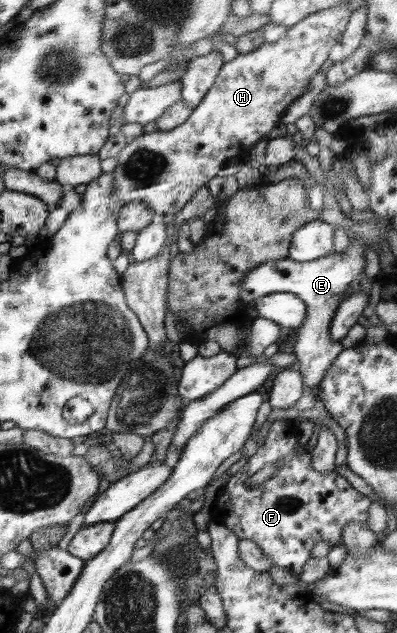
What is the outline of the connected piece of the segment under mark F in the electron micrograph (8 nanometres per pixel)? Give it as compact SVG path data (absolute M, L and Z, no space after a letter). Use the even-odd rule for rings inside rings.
M276 420L269 428L263 445L258 447L239 472L229 478L224 489L219 493L214 503L213 520L233 530L240 539L249 539L261 547L272 566L282 567L293 575L301 575L303 565L309 561L311 547L320 541L323 549L339 541L343 537L343 529L349 522L361 522L367 525L367 510L371 505L371 499L356 491L345 477L336 472L318 473L311 465L311 455L308 451L298 452L298 436L300 435L297 421ZM278 461L282 464L274 471L274 475L265 481L263 485L247 485L247 479L266 465L273 465Z

